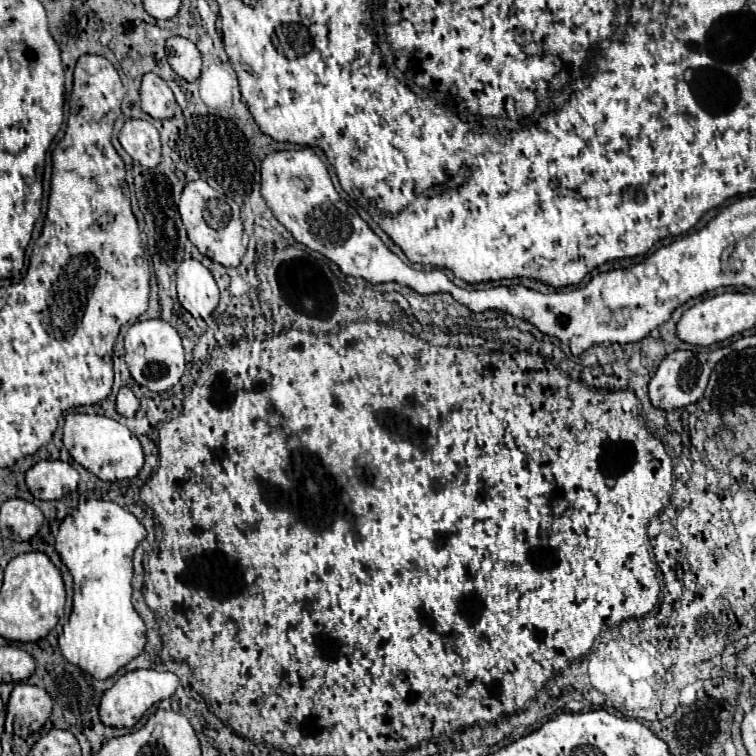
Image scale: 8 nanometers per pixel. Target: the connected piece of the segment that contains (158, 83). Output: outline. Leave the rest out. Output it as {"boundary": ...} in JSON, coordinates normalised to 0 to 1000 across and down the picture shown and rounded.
{"boundary":[[[190,98],[185,116],[185,138],[193,151],[201,156],[228,156],[233,146],[233,130],[225,114],[206,98]]]}

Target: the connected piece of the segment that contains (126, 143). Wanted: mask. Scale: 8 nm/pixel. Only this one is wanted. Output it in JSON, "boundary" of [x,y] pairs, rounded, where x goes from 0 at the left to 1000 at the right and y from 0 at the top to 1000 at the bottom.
{"boundary":[[[167,159],[156,185],[161,196],[190,222],[204,222],[214,209],[212,177],[193,159]]]}

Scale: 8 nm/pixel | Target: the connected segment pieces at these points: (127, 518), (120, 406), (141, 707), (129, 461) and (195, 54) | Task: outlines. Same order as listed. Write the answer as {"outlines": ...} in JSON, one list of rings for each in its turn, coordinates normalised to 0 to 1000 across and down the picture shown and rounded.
{"outlines":[[[[114,661],[114,664],[108,664],[108,667],[103,667],[103,672],[98,672],[98,675],[85,685],[85,690],[79,693],[79,701],[77,701],[77,706],[74,706],[74,720],[71,720],[71,725],[74,725],[77,735],[79,735],[79,741],[87,746],[87,751],[90,751],[95,767],[98,767],[98,807],[95,807],[95,812],[93,812],[90,828],[87,828],[85,836],[82,836],[82,847],[77,844],[77,852],[82,852],[82,860],[79,860],[79,862],[82,862],[82,868],[85,868],[93,878],[108,884],[111,889],[122,892],[122,894],[130,897],[130,899],[140,899],[140,897],[151,894],[151,892],[153,892],[159,884],[164,884],[175,870],[180,870],[180,868],[190,860],[190,852],[193,852],[193,828],[190,828],[188,817],[180,812],[180,807],[177,807],[177,802],[175,802],[175,796],[172,796],[172,788],[175,788],[175,775],[172,775],[172,770],[175,770],[175,733],[177,733],[177,725],[180,725],[190,712],[193,712],[193,698],[180,688],[177,680],[172,680],[169,675],[164,675],[161,669],[156,669],[156,667],[151,667],[151,664],[138,664],[138,661]]],[[[159,513],[156,526],[153,526],[153,542],[156,542],[156,548],[161,548],[167,553],[177,550],[180,542],[183,542],[183,537],[185,537],[185,532],[175,521],[175,516],[172,513]]],[[[175,886],[161,892],[148,910],[143,910],[132,926],[132,950],[140,960],[153,960],[153,963],[175,963],[190,944],[193,939],[217,926],[225,923],[238,899],[228,889],[209,889],[209,886]]],[[[90,548],[85,561],[85,590],[98,611],[140,638],[175,635],[190,616],[190,598],[183,579],[159,558],[132,548]]],[[[228,48],[220,56],[220,69],[222,69],[225,87],[235,101],[241,101],[249,108],[257,108],[265,101],[267,74],[257,56],[241,48]]]]}

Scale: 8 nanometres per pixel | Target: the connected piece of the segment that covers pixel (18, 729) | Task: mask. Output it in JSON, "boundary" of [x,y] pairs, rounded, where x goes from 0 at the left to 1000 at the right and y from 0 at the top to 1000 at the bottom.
{"boundary":[[[21,905],[8,937],[8,966],[34,976],[50,968],[69,944],[69,926],[58,910],[42,905]]]}

